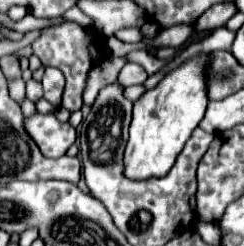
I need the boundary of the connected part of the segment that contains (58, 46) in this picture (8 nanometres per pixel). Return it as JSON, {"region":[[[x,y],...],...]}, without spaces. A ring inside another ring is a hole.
{"region":[[[63,22],[51,28],[43,28],[41,36],[33,42],[33,54],[39,56],[43,66],[55,66],[65,74],[65,90],[63,90],[63,108],[67,108],[69,112],[81,110],[83,106],[83,90],[85,90],[85,82],[89,76],[89,70],[93,68],[93,60],[91,60],[91,52],[89,46],[99,46],[99,38],[97,34],[93,34],[91,28],[83,28],[75,22]]]}

